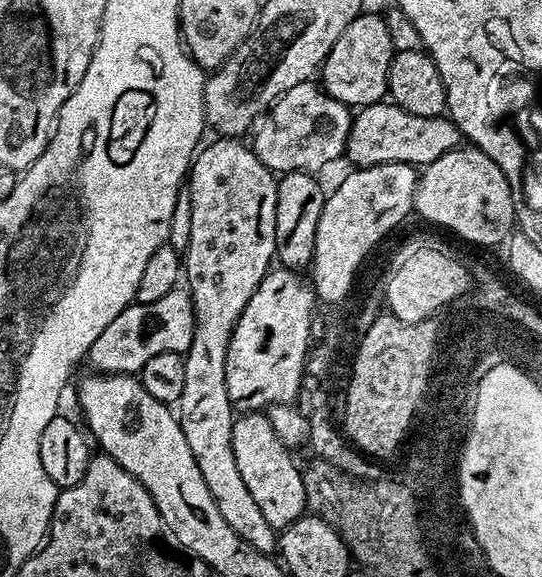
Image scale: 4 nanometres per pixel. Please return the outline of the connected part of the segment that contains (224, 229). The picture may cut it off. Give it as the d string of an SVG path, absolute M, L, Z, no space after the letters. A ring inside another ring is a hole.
M216 141L220 142L212 142L208 147L205 145L193 157L190 177L186 182L186 189L190 192L190 244L182 254L182 274L185 279L188 277L186 290L192 299L192 307L196 310L196 327L194 340L188 353L182 358L185 383L178 401L178 417L182 436L186 436L190 452L194 452L198 472L202 472L206 488L210 488L210 496L214 496L214 504L218 504L222 520L226 520L226 524L230 524L230 528L234 528L234 532L238 532L238 536L246 540L246 544L250 544L258 552L272 556L278 550L277 527L272 526L266 516L262 516L262 508L258 508L254 496L250 496L250 488L246 488L246 480L242 480L242 472L238 472L238 460L234 460L234 407L226 392L226 352L242 308L246 308L250 296L254 296L258 284L268 273L276 256L274 208L277 179L273 171L266 169L262 160L258 160L251 148L245 143L243 146L243 141Z

